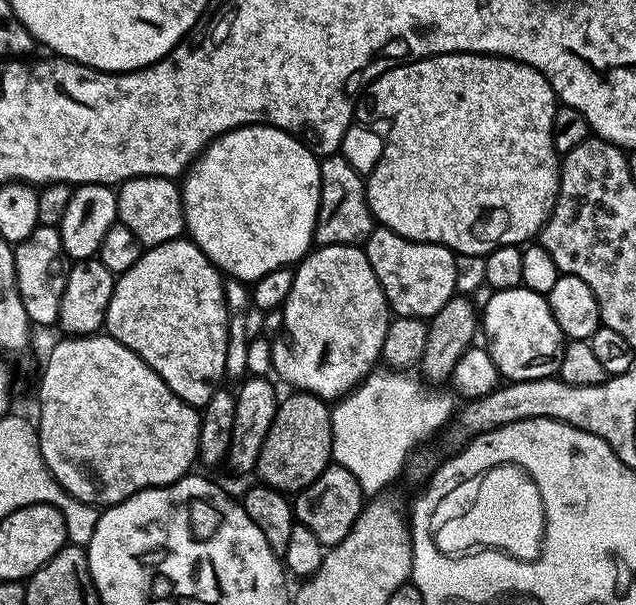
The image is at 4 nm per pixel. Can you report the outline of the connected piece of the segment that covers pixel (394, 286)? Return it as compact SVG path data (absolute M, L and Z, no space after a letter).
M376 225L366 235L367 259L387 297L392 315L430 320L450 298L456 297L459 266L454 250L432 242L410 242L387 227Z

